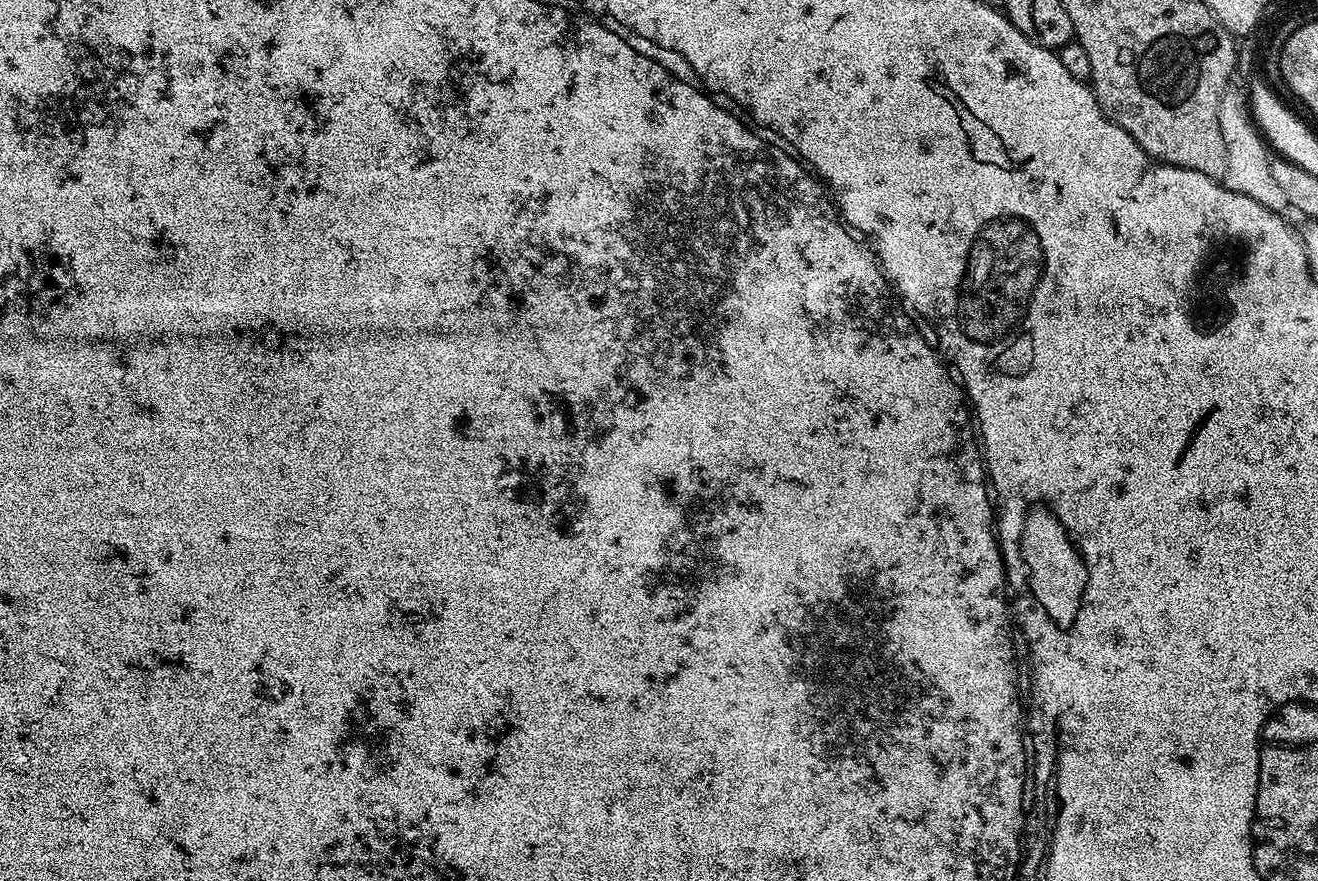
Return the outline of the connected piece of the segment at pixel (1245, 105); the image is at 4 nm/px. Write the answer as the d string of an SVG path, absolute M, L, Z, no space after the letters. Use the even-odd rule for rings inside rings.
M1235 86L1225 88L1220 95L1218 130L1222 130L1222 142L1226 142L1226 170L1222 177L1224 187L1238 194L1246 194L1246 198L1254 198L1254 202L1266 206L1266 210L1287 213L1289 206L1286 194L1278 187L1278 182L1274 182L1270 152L1264 136L1253 120L1249 97L1243 91L1240 93Z

